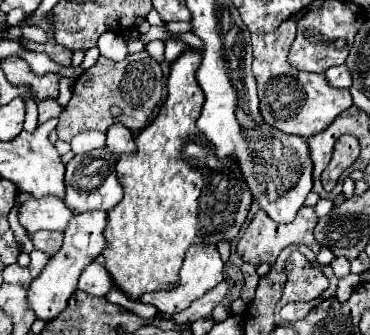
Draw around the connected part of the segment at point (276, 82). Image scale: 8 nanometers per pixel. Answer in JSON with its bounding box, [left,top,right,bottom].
[252,21,352,137]

